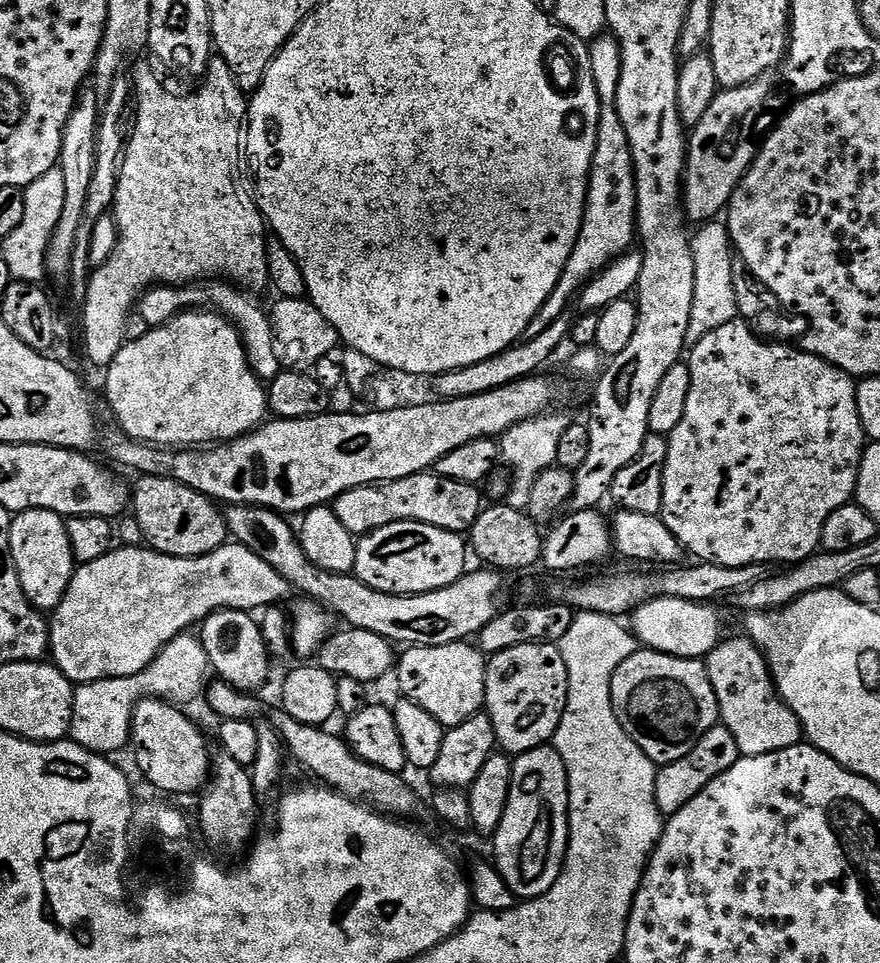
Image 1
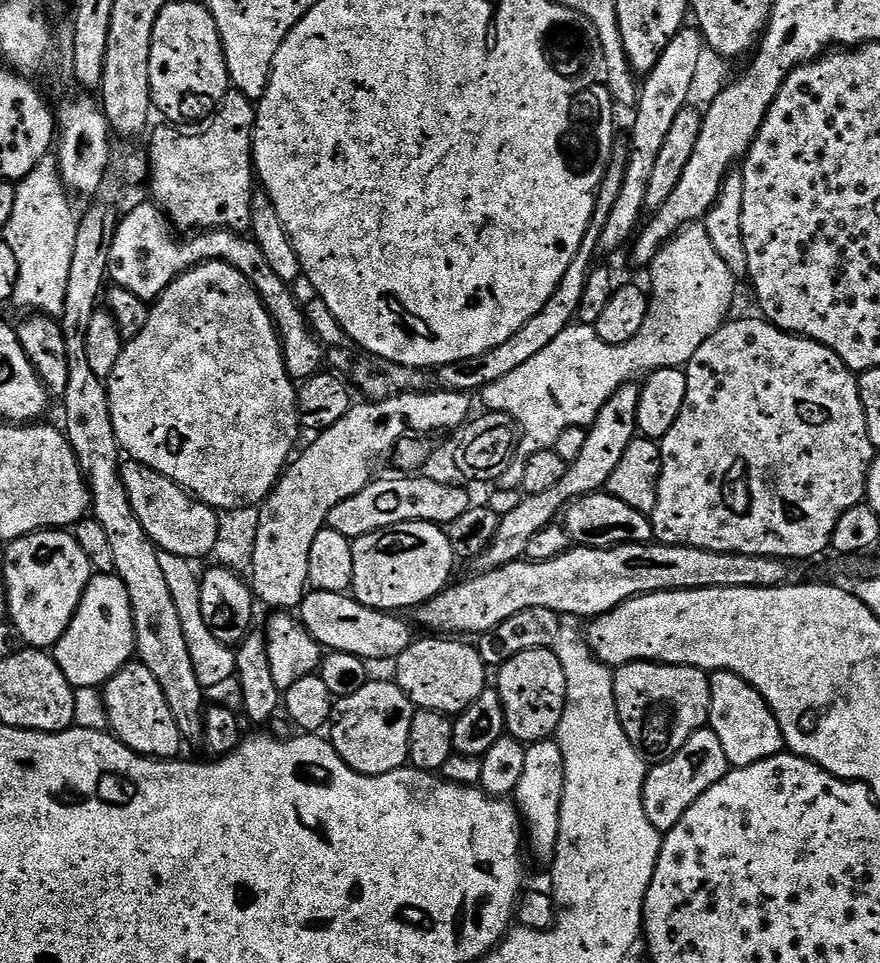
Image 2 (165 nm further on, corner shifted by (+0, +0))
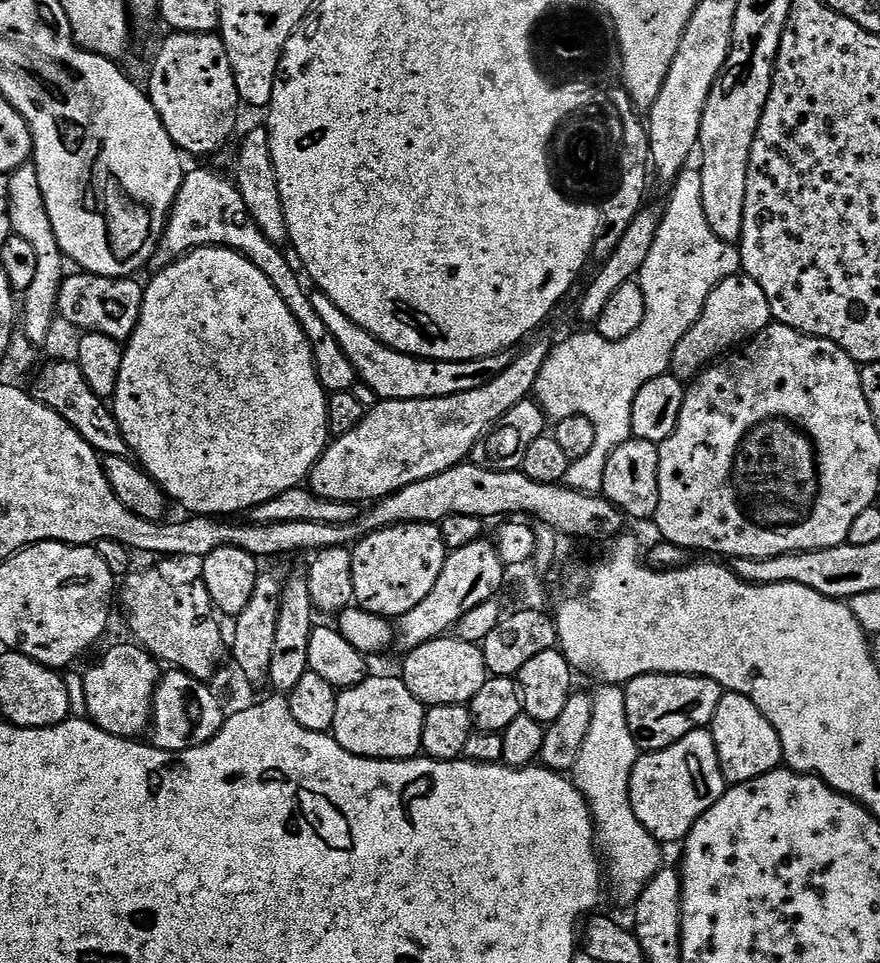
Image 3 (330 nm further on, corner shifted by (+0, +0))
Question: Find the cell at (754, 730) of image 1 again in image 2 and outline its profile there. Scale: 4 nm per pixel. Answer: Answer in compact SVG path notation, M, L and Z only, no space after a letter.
M733 672L711 673L708 681L710 710L707 727L718 734L718 742L722 742L722 750L726 750L726 758L732 768L745 768L785 751L784 735L778 726L776 715L750 682L738 678L738 674Z

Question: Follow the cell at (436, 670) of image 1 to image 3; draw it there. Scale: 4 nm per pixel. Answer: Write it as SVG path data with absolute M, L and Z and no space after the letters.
M441 638L431 640L422 646L411 649L404 660L404 672L402 671L402 683L408 687L410 694L418 698L425 706L433 704L462 704L471 705L474 694L482 690L482 686L489 678L489 670L486 666L484 649L480 644L471 644L459 638Z

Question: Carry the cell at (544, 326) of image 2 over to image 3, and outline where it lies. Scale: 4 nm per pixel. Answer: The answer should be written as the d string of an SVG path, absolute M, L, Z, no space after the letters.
M316 290L311 293L314 310L322 318L334 334L334 342L342 346L342 354L350 358L350 366L354 366L359 383L365 384L376 395L377 401L381 400L429 400L430 398L446 398L466 394L466 390L478 390L478 386L486 386L486 382L494 382L506 366L510 366L513 358L511 351L495 352L482 358L469 360L423 360L421 356L411 356L405 352L394 350L384 344L374 334L362 330L358 322L346 318L326 294Z

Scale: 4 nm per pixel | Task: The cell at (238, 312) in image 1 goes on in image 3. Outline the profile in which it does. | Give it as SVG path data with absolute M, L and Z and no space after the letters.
M196 168L185 171L184 181L174 198L172 213L168 216L168 224L164 228L164 239L154 257L157 269L165 268L173 260L186 255L194 248L232 248L241 252L246 259L254 262L266 278L270 278L270 286L282 294L286 306L290 306L290 314L302 326L306 338L312 347L314 362L318 370L318 378L325 392L350 392L357 387L358 377L354 366L350 366L350 358L342 354L342 346L334 342L334 334L330 334L322 318L314 310L314 302L309 289L300 285L301 274L294 273L286 262L281 245L270 242L262 230L258 230L258 222L250 218L250 210L246 210L246 202L242 202L242 194L235 183L208 168Z

